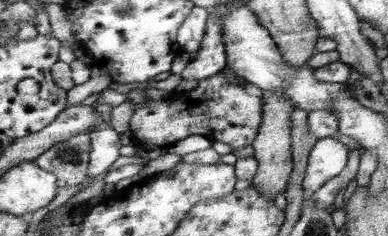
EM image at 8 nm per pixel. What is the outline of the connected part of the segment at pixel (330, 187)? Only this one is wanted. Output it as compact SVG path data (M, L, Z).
M350 149L348 167L340 175L333 177L331 181L326 181L320 189L314 192L313 197L311 197L311 202L317 208L328 208L333 205L336 195L340 191L345 191L350 181L357 176L360 158L360 152L358 150Z

